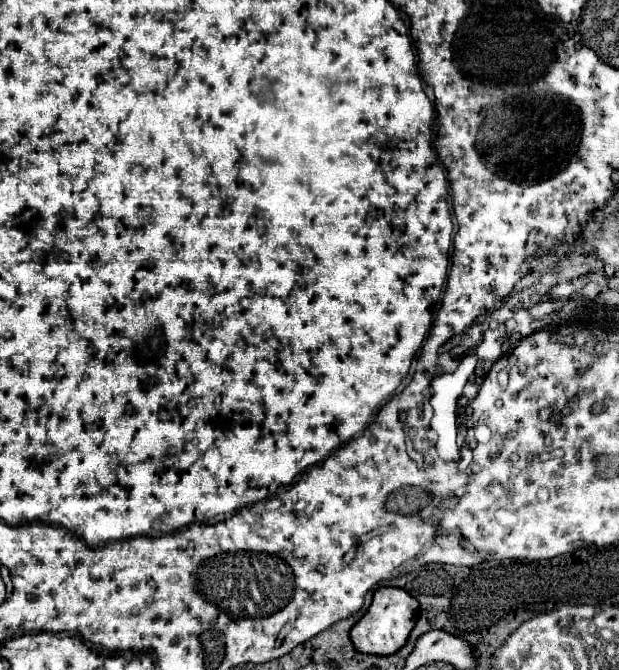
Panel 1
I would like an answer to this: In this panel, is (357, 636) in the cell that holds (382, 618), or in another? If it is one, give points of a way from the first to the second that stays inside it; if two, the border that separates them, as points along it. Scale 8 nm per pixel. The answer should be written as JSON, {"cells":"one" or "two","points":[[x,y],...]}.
{"cells":"one","points":[[368,623]]}

